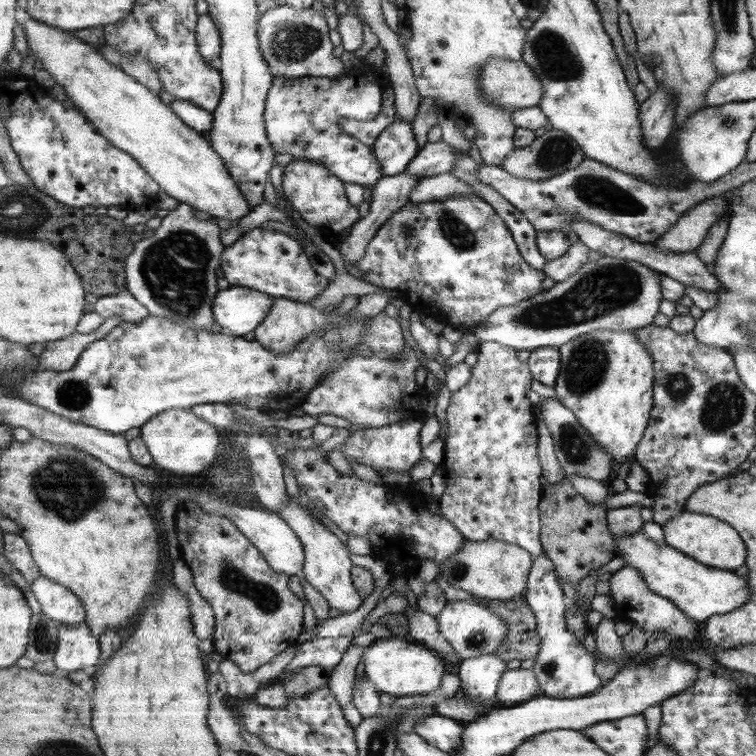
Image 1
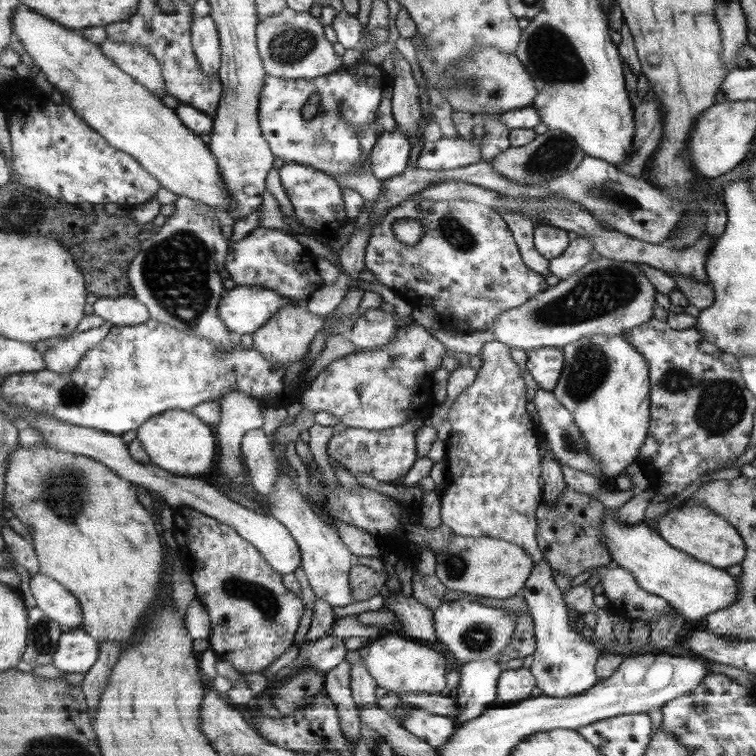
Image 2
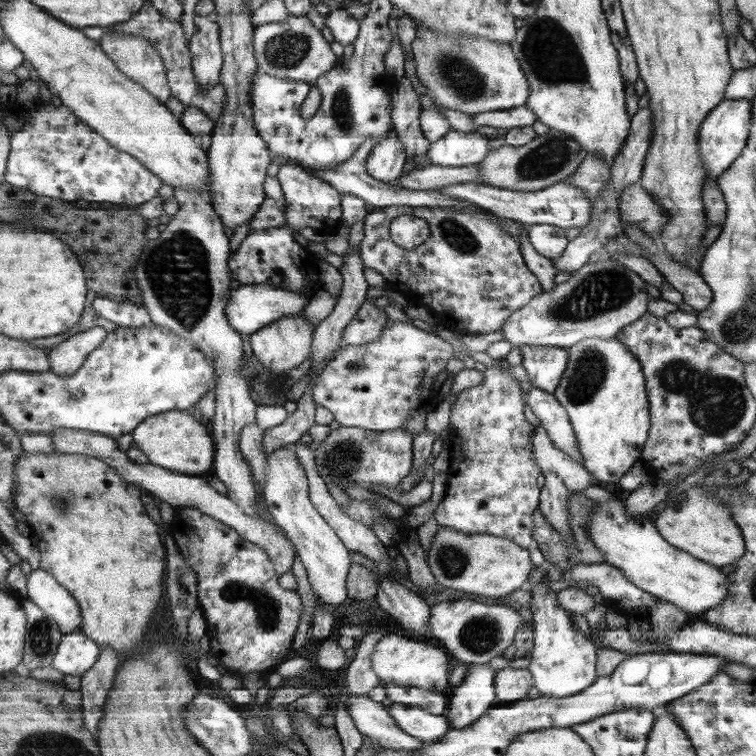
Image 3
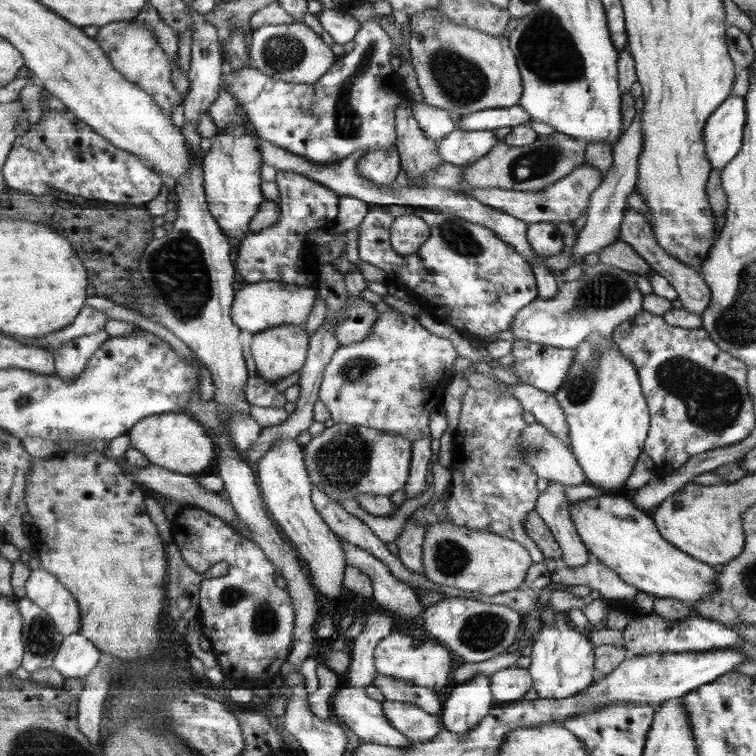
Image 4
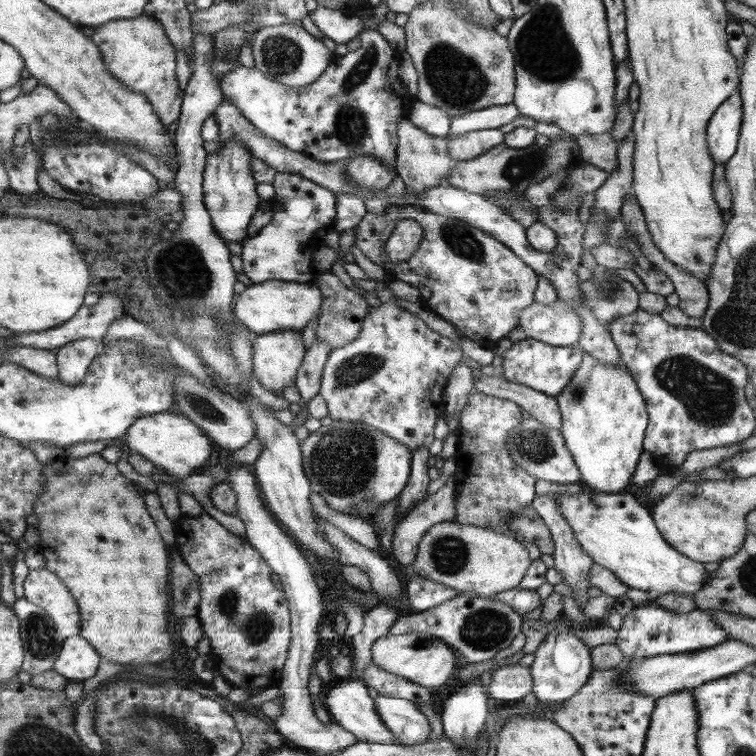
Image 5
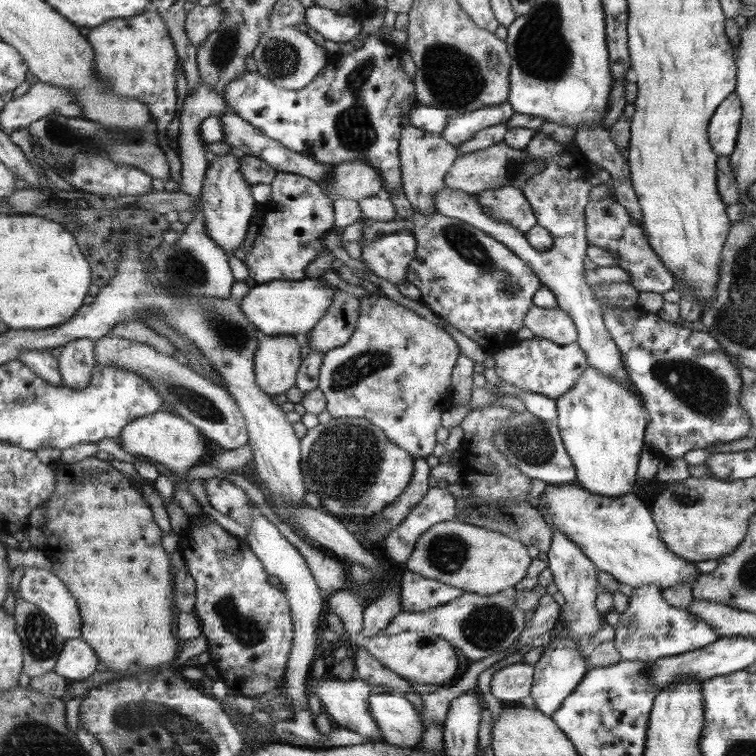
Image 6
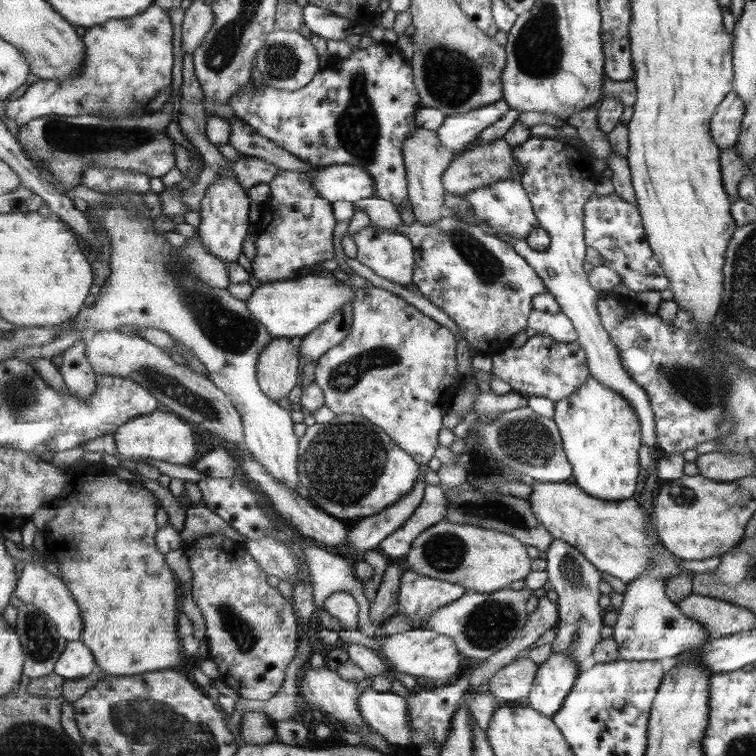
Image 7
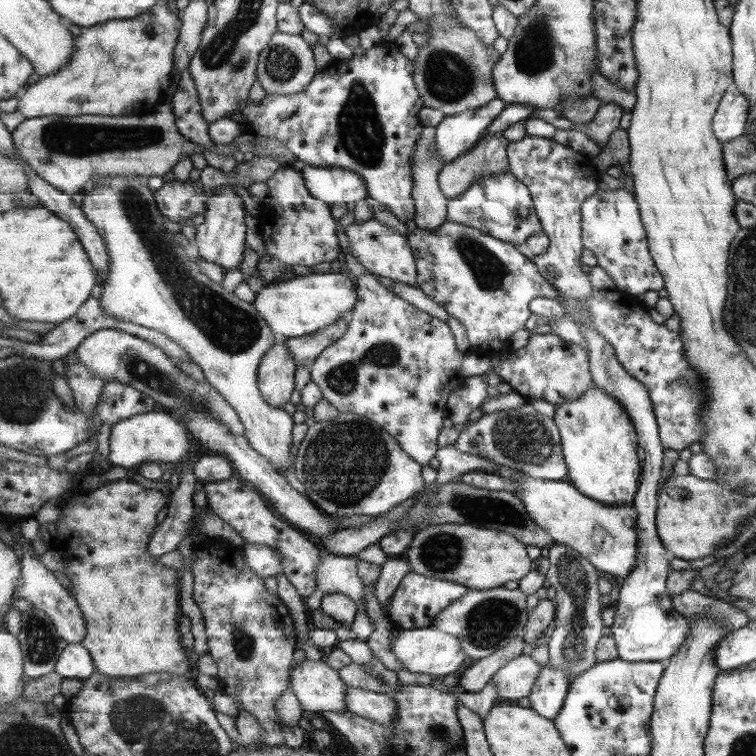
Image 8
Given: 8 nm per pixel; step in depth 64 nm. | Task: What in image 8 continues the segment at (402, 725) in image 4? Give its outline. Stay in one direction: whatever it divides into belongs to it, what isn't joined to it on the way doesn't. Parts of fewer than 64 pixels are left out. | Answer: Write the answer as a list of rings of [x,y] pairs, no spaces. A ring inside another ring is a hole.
[[[355,687],[348,688],[345,690],[345,702],[349,712],[360,718],[374,720],[376,724],[392,730],[392,722],[396,718],[396,702],[387,694]]]

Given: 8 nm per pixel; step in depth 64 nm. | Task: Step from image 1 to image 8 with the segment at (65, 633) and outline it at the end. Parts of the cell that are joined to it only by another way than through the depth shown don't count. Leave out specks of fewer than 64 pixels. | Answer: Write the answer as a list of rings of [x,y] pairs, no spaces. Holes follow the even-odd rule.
[[[82,643],[69,645],[58,663],[57,671],[64,678],[76,678],[82,681],[96,672],[91,653]]]

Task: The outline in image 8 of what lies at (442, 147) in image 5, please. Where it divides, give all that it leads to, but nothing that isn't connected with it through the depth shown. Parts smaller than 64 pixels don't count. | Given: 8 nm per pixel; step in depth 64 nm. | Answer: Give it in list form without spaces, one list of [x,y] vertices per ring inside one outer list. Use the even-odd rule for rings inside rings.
[[[425,126],[417,146],[413,147],[413,199],[416,216],[414,223],[418,229],[438,230],[447,220],[447,199],[440,190],[438,173],[442,168],[441,158],[435,152],[437,127]]]

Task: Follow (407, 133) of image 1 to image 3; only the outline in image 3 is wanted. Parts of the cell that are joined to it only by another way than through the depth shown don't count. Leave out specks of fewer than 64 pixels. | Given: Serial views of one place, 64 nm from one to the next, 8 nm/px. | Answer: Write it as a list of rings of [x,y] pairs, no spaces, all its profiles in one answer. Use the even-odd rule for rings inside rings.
[[[392,132],[386,140],[374,144],[365,160],[365,167],[372,178],[394,183],[401,176],[406,159],[403,141]]]

